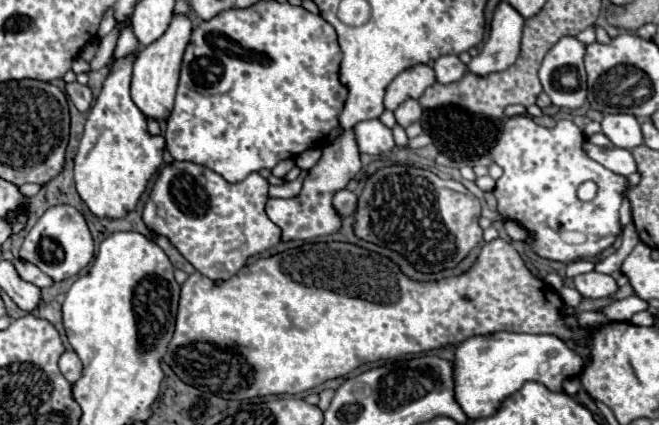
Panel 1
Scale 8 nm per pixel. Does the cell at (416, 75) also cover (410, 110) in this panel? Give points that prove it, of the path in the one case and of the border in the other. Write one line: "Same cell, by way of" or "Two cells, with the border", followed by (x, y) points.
Two cells, with the border (394, 111), (397, 109), (397, 106), (405, 102), (405, 100), (408, 100), (409, 98), (418, 99)

